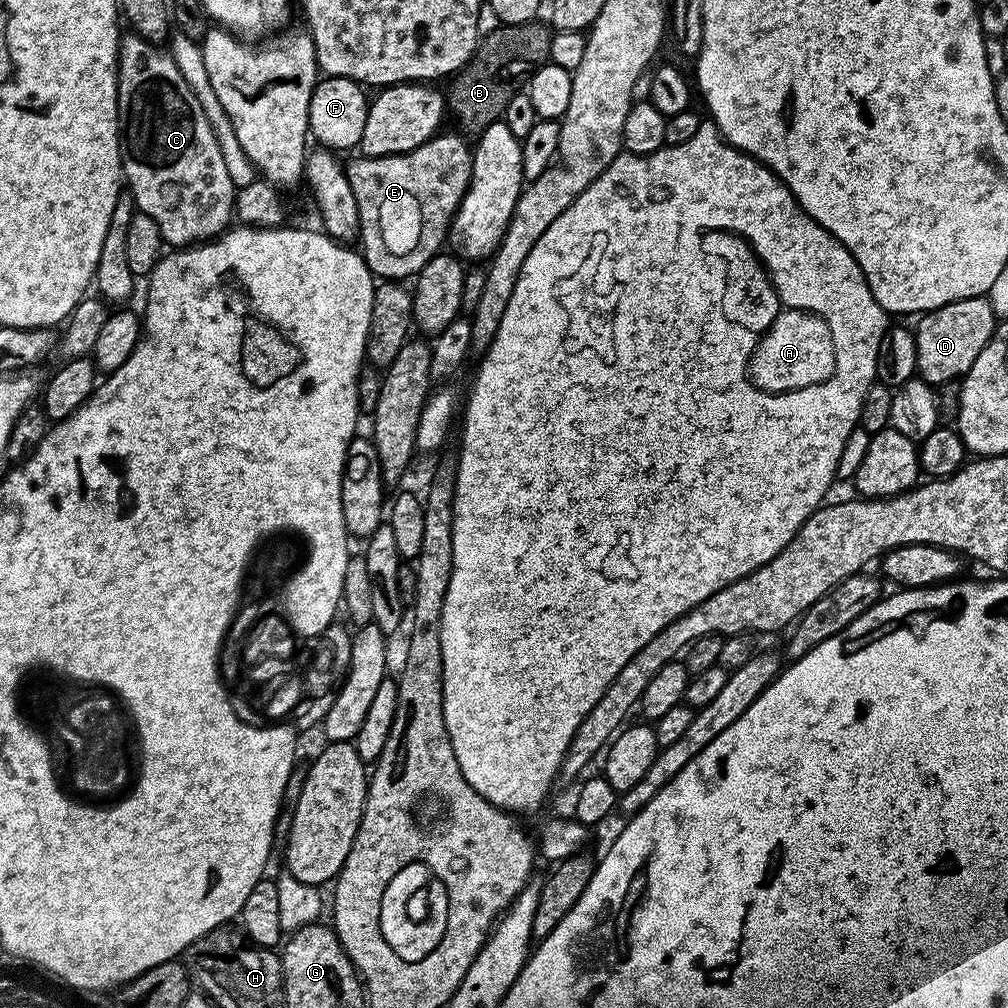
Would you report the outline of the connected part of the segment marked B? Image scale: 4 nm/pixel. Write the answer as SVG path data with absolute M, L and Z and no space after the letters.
M540 22L500 24L477 43L472 57L451 77L452 85L446 88L446 108L456 119L455 127L461 133L479 134L497 123L503 117L506 106L510 106L510 98L527 85L528 77L543 64L549 63L552 32L545 28Z

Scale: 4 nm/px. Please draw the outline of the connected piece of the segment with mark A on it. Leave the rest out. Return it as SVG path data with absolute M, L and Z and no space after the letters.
M784 308L757 341L748 360L748 376L763 392L793 392L824 382L833 374L836 364L833 332L824 318L813 312Z

